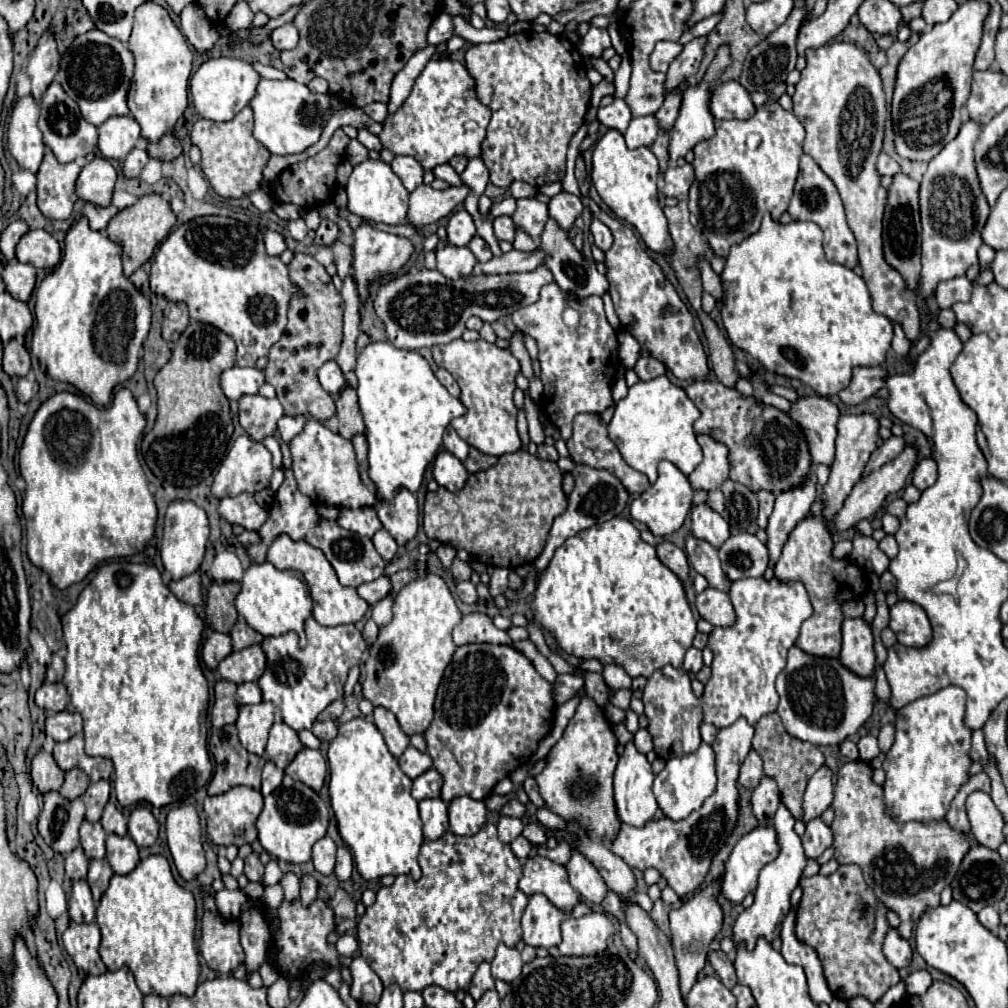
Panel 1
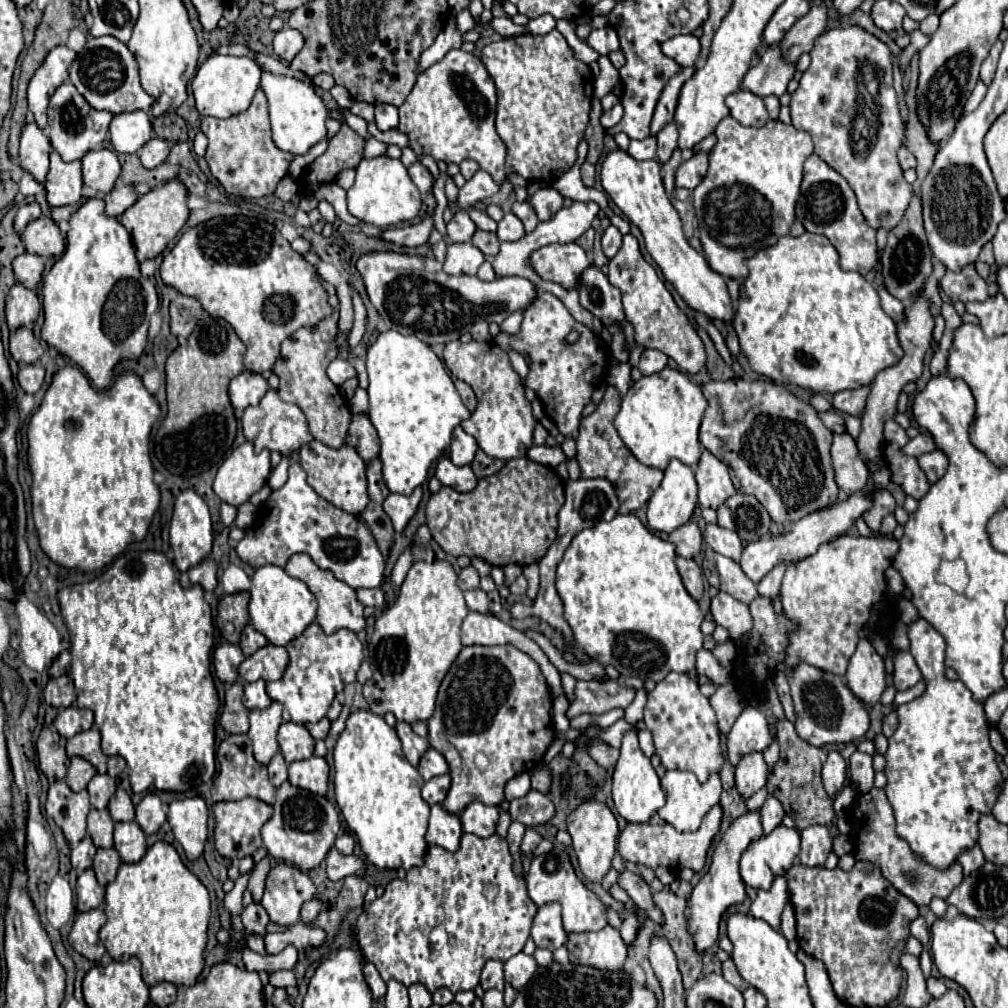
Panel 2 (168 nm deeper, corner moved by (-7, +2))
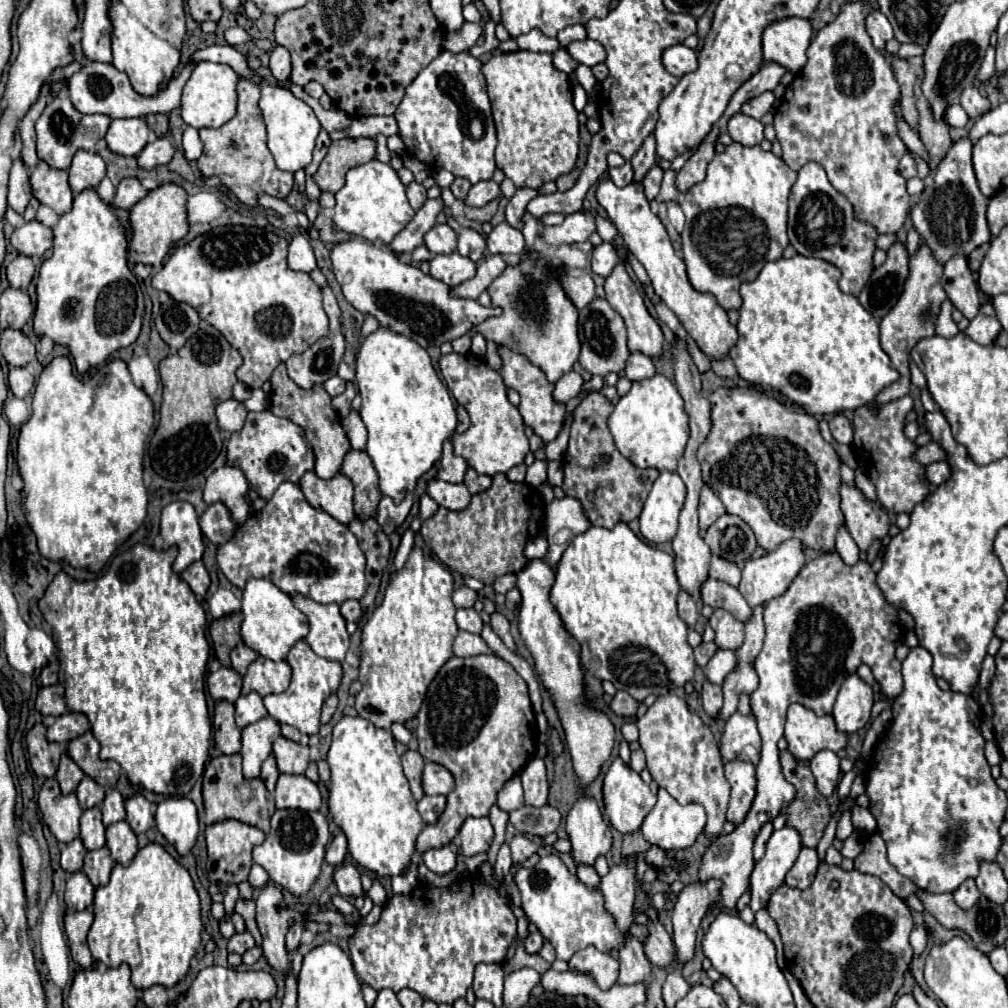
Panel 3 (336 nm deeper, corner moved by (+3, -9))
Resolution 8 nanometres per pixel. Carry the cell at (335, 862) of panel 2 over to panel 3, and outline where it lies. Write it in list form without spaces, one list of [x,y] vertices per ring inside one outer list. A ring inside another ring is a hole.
[[[341,864],[337,870],[335,870],[335,876],[333,876],[337,888],[339,888],[339,894],[343,896],[365,896],[365,890],[361,886],[361,878],[359,878],[359,870],[353,866],[353,864]]]

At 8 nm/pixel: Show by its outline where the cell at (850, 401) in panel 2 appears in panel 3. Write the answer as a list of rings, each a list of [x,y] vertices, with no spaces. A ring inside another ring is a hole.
[[[837,414],[831,418],[829,430],[831,430],[835,442],[839,442],[839,444],[851,444],[853,442],[853,426],[843,414]]]

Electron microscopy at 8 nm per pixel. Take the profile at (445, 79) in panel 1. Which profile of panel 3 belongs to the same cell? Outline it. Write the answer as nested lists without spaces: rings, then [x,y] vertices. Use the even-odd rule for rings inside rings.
[[[443,50],[427,68],[419,72],[419,76],[407,86],[405,96],[395,112],[399,122],[401,138],[413,156],[427,164],[431,170],[445,168],[453,176],[467,178],[471,184],[481,180],[489,180],[495,172],[495,146],[497,146],[497,132],[495,122],[491,116],[491,104],[487,96],[485,76],[481,74],[481,60],[473,58],[469,52],[449,52]]]

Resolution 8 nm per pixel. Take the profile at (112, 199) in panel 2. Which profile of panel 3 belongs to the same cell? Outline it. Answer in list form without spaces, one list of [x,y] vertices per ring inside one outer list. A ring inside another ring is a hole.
[[[123,178],[119,182],[119,188],[117,188],[117,196],[115,196],[115,206],[117,208],[133,208],[141,198],[147,196],[147,190],[143,188],[141,180],[139,178]]]

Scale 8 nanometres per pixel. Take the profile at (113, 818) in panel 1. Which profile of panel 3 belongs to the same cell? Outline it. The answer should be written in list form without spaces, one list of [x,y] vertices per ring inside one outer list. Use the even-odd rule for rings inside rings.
[[[115,788],[107,790],[107,796],[101,804],[101,810],[103,810],[103,824],[105,826],[119,822],[119,820],[125,820],[125,802],[123,802],[123,796],[119,794],[119,790],[115,790]]]

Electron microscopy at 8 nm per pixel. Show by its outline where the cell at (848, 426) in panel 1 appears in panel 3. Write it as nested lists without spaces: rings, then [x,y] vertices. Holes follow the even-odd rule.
[[[921,244],[919,250],[909,256],[909,276],[905,280],[903,294],[899,296],[897,304],[889,310],[889,314],[879,324],[881,348],[889,354],[891,364],[901,374],[901,378],[897,382],[893,382],[889,388],[885,388],[877,396],[875,402],[891,402],[909,392],[909,384],[911,384],[909,352],[921,338],[929,338],[935,334],[935,320],[937,320],[943,300],[947,298],[947,294],[943,292],[943,286],[941,286],[941,274],[943,274],[943,264],[939,264],[939,260],[935,260],[935,254],[931,252],[931,248],[927,248],[927,244]]]

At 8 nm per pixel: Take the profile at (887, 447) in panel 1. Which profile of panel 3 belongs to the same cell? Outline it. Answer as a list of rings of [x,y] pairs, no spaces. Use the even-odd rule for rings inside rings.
[[[929,442],[927,446],[921,446],[915,454],[915,460],[921,464],[931,464],[931,462],[939,462],[939,460],[947,460],[947,452],[943,452],[943,448],[939,448],[939,444]]]

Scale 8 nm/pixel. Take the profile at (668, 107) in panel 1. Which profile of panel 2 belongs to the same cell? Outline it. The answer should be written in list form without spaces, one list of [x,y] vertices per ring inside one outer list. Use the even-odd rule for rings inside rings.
[[[669,123],[665,125],[665,129],[661,129],[661,133],[657,133],[657,159],[659,163],[665,163],[673,149],[677,147],[677,125]]]

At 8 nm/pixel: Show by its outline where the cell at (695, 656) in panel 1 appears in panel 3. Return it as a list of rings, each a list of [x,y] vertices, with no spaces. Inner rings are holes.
[[[705,682],[703,684],[703,690],[701,690],[701,704],[703,704],[703,710],[713,720],[719,720],[719,708],[723,706],[721,686],[719,684],[711,684],[711,682]]]

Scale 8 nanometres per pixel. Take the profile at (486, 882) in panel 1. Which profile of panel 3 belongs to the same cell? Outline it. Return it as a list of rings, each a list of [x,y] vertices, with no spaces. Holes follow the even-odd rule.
[[[473,876],[473,878],[465,878],[465,880],[457,882],[457,884],[453,884],[451,888],[425,888],[423,886],[423,888],[415,888],[409,896],[391,896],[389,904],[383,908],[381,918],[379,918],[379,922],[375,926],[367,926],[367,924],[359,924],[357,926],[357,934],[353,934],[353,938],[351,938],[349,952],[351,952],[351,962],[353,962],[353,968],[355,968],[357,976],[359,976],[359,980],[365,982],[365,984],[369,984],[377,992],[383,990],[383,988],[391,988],[393,992],[399,992],[401,988],[411,988],[411,990],[419,992],[425,1000],[433,1000],[435,1004],[441,1004],[441,1002],[453,1004],[457,998],[463,998],[465,996],[467,988],[473,982],[473,968],[479,962],[497,962],[497,964],[503,962],[505,952],[507,952],[509,944],[513,942],[515,934],[517,934],[517,918],[511,912],[511,908],[505,904],[505,900],[499,896],[497,888],[491,888],[491,886],[483,884],[479,880],[479,876]]]

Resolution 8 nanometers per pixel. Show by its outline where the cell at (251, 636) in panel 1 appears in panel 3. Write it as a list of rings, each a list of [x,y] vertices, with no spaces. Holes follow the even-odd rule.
[[[243,642],[241,644],[237,644],[235,648],[233,648],[233,652],[231,652],[231,662],[233,662],[233,670],[237,672],[237,674],[245,674],[245,670],[247,670],[247,666],[253,662],[257,658],[257,652],[253,652],[251,648],[247,648]]]

